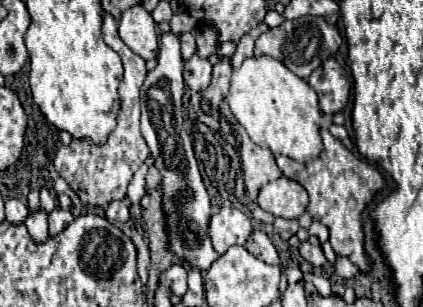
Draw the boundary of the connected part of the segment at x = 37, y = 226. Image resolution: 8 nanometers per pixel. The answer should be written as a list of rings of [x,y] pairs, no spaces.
[[[39,207],[35,213],[29,213],[27,219],[25,219],[25,225],[27,225],[31,237],[33,237],[37,243],[41,243],[41,241],[45,241],[45,239],[49,237],[47,217],[49,217],[49,215]]]

